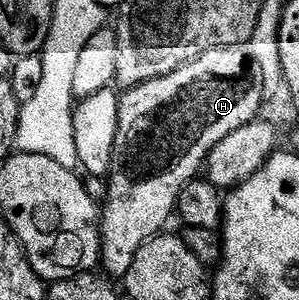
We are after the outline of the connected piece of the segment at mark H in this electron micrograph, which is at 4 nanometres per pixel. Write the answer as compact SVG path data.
M241 45L228 48L213 48L204 54L200 54L195 60L190 60L184 66L180 66L172 74L161 76L160 78L152 78L152 82L144 82L135 88L127 88L121 93L118 101L118 129L116 130L114 153L112 154L112 162L110 163L110 171L108 173L108 187L106 189L104 203L100 208L100 219L102 221L100 268L107 277L126 277L128 270L132 270L132 262L135 260L140 246L144 246L144 242L148 242L153 236L159 235L159 233L165 229L162 227L169 222L170 215L172 217L175 215L178 200L182 197L182 191L203 171L206 159L210 157L210 151L220 142L224 142L224 138L228 138L228 134L240 130L240 126L248 126L253 120L259 119L261 112L258 111L262 108L262 94L264 98L268 84L264 79L263 69L261 72L261 70L250 61L250 56L246 51L247 49Z

